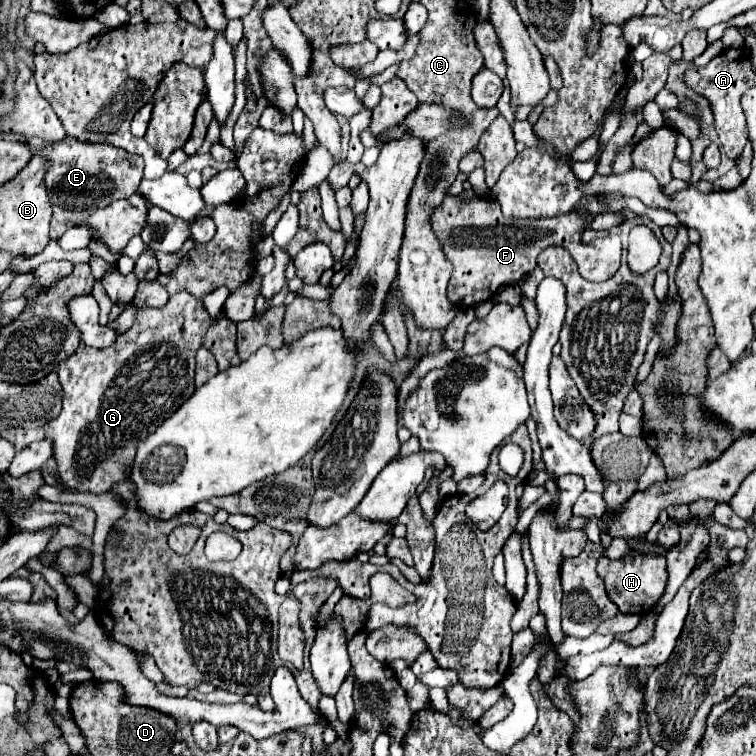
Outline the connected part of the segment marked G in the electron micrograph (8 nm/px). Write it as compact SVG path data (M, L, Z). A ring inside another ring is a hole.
M184 290L170 296L164 308L142 308L136 316L134 326L126 334L122 334L112 346L80 346L74 356L58 364L58 376L64 388L62 412L58 418L46 424L44 430L46 436L54 440L58 476L70 490L100 494L110 490L114 484L130 478L130 468L138 444L194 394L196 352L202 346L202 338L208 326L210 316L204 308L203 298L194 298Z

